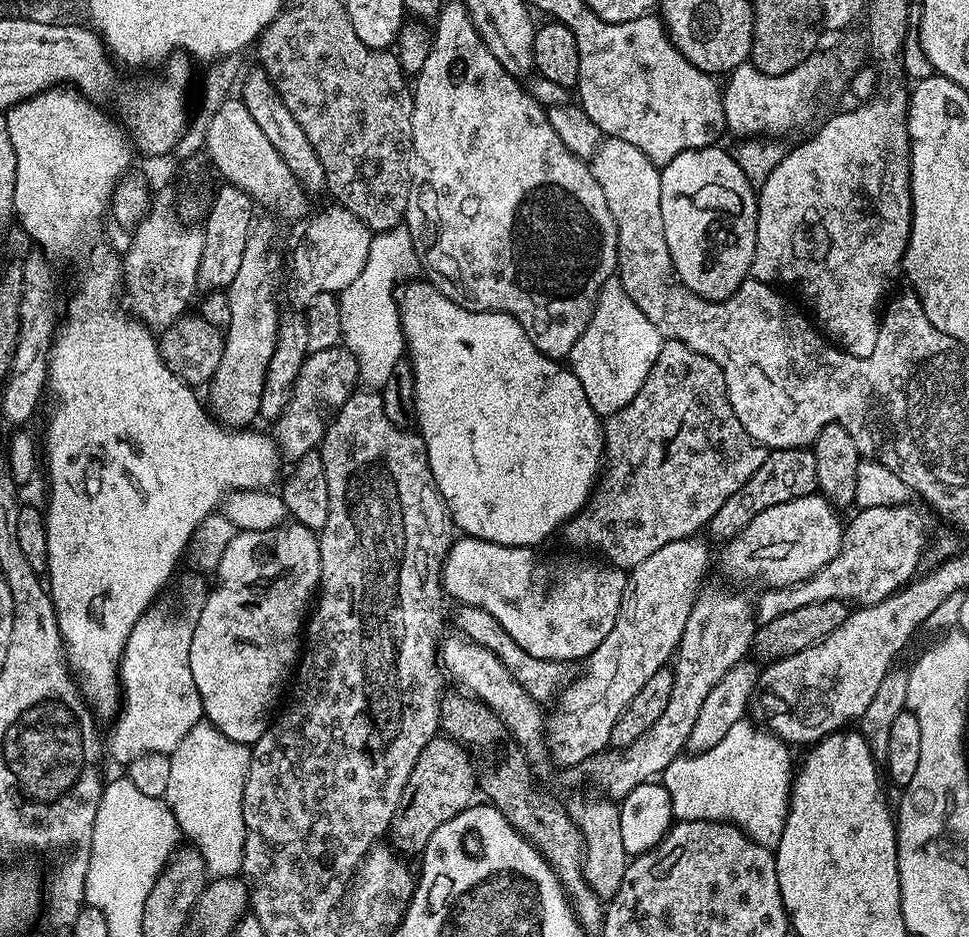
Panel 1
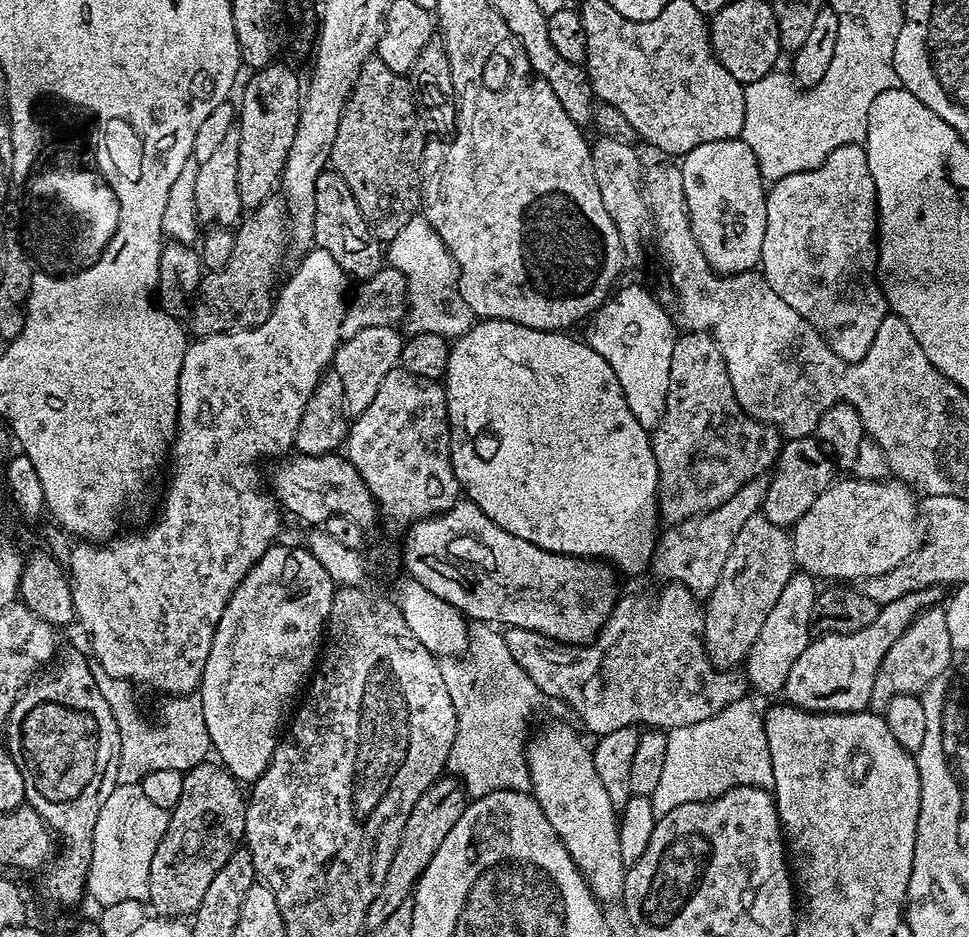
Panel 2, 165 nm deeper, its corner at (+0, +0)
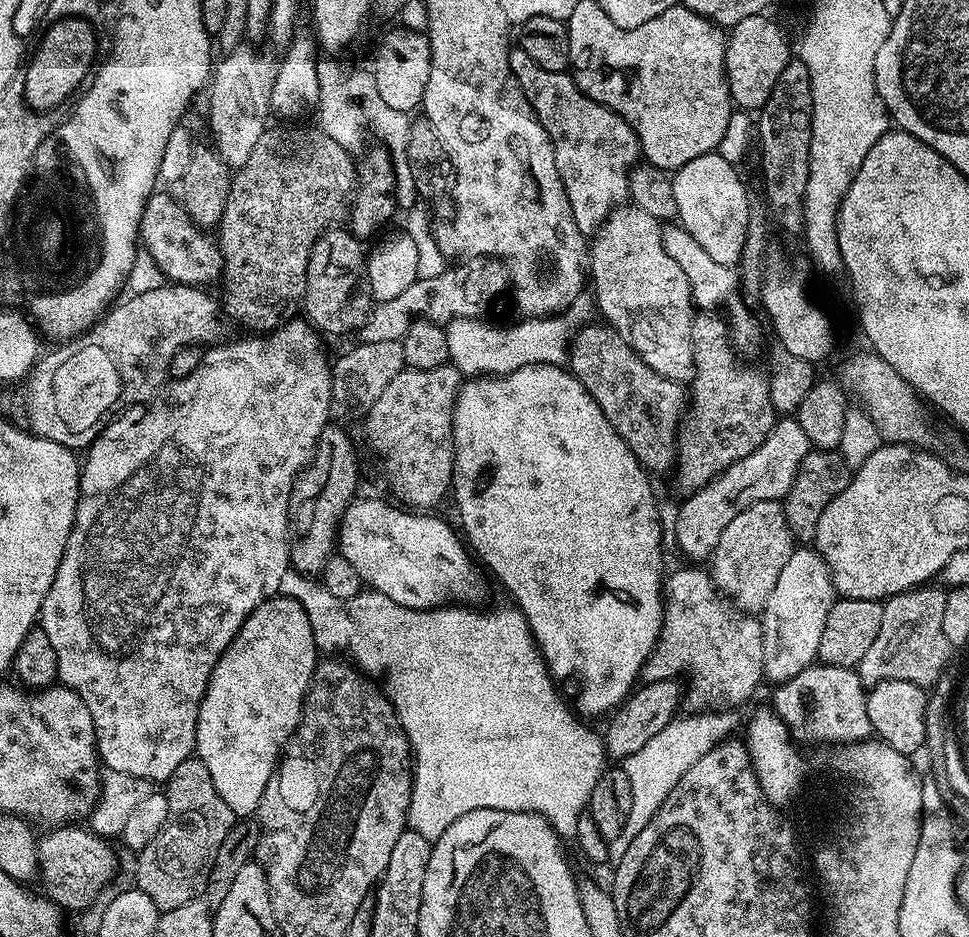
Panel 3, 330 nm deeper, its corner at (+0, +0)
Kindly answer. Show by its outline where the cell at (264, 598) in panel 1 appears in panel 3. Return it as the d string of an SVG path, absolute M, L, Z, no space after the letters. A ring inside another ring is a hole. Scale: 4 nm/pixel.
M276 594L261 600L248 615L214 666L208 689L200 703L195 755L206 766L206 770L210 770L214 790L222 794L222 802L226 802L226 806L230 806L237 817L247 817L260 807L260 799L272 772L304 715L304 700L308 697L312 677L316 675L316 656L318 649L306 610L298 600Z

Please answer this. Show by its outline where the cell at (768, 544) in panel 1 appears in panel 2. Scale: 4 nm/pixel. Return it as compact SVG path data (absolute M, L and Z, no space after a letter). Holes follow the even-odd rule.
M895 478L847 479L841 484L840 481L832 483L817 498L814 506L810 506L810 510L806 510L806 514L802 514L802 518L798 518L798 522L790 528L795 567L813 578L828 580L824 582L863 582L878 574L886 574L894 570L894 566L909 560L922 543L922 532L918 527L918 500L912 497L913 489L909 485Z

